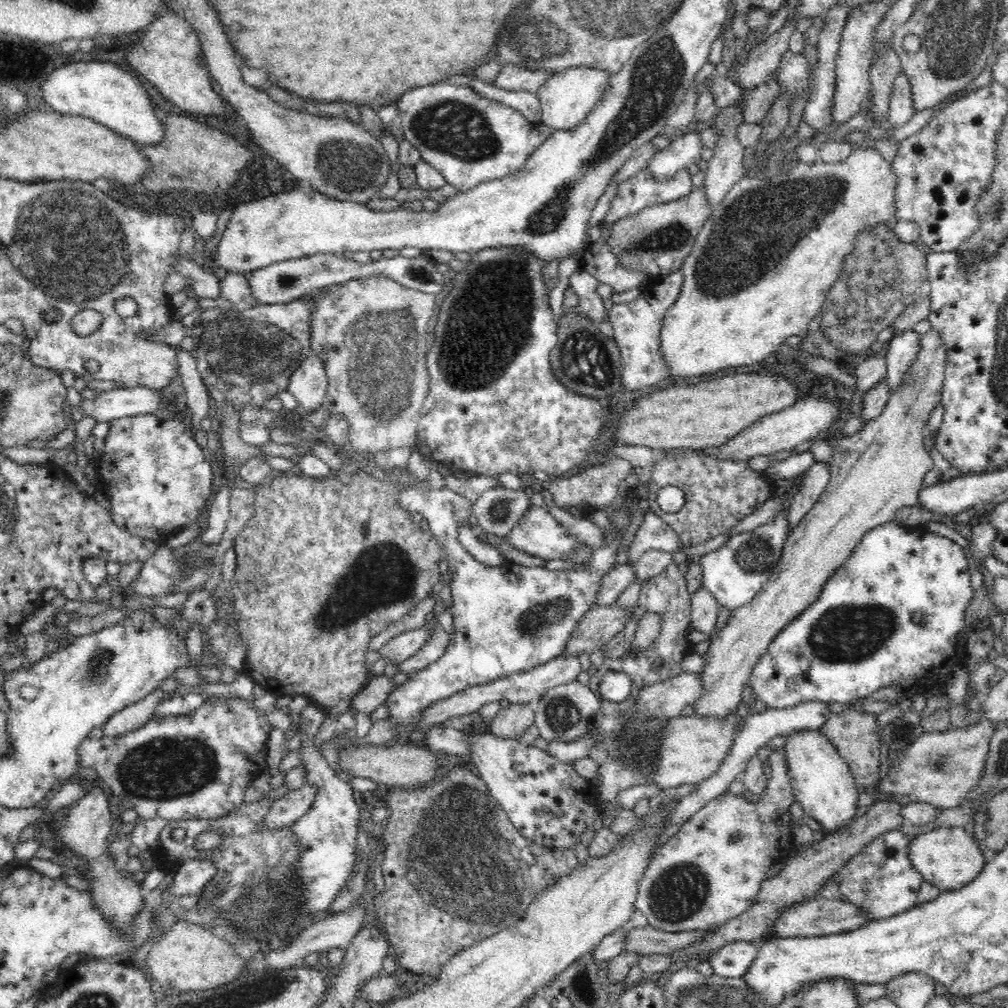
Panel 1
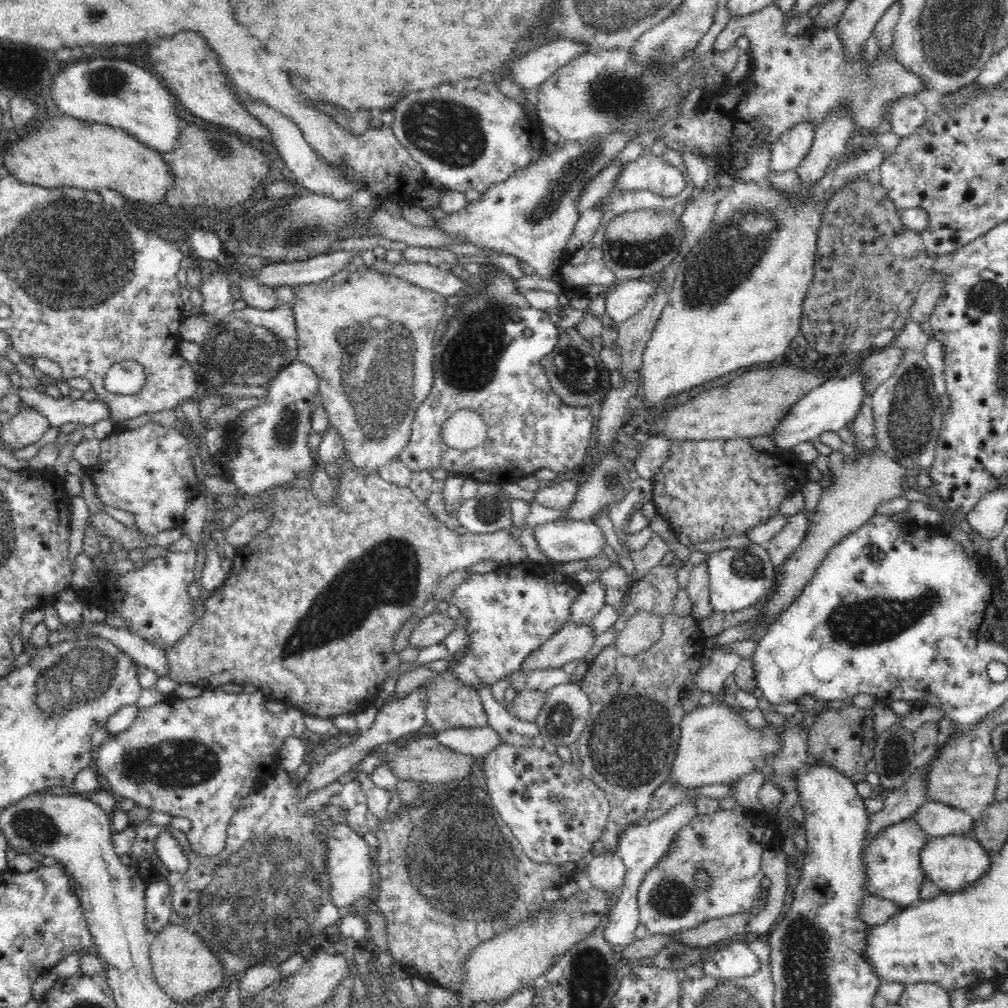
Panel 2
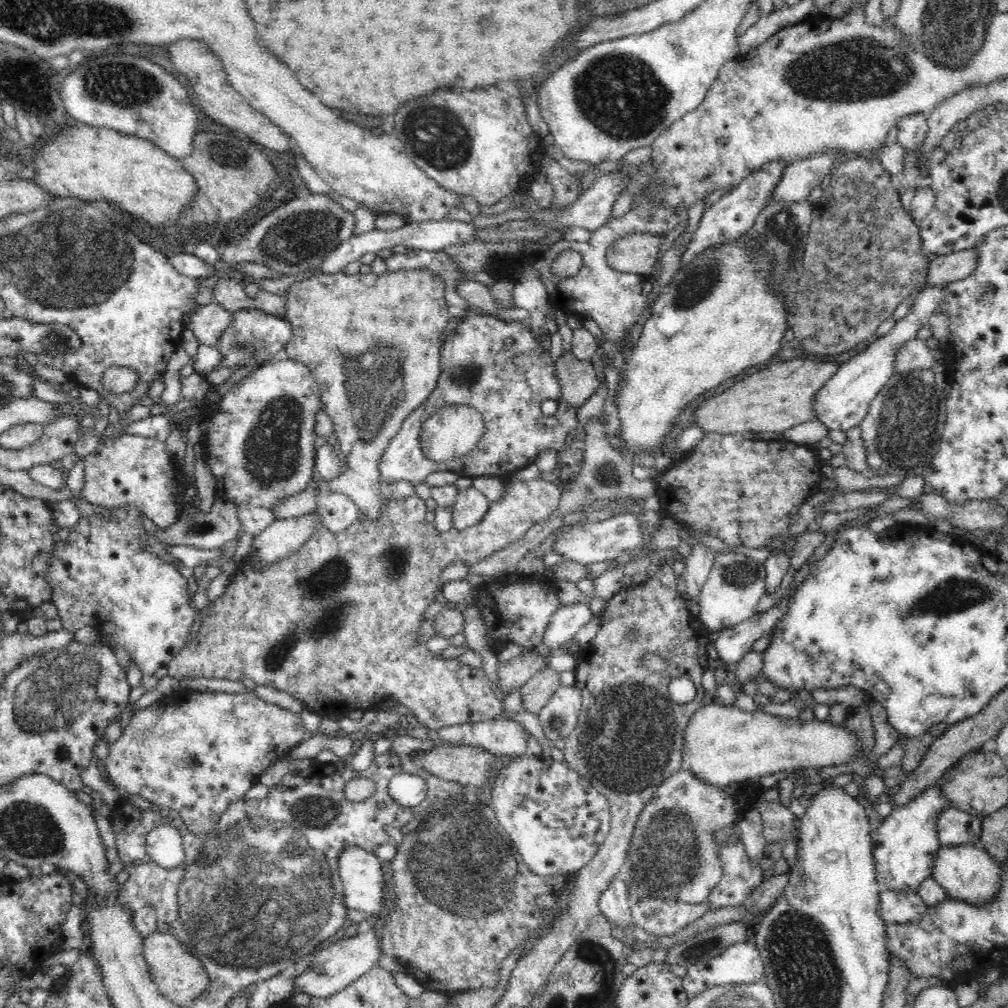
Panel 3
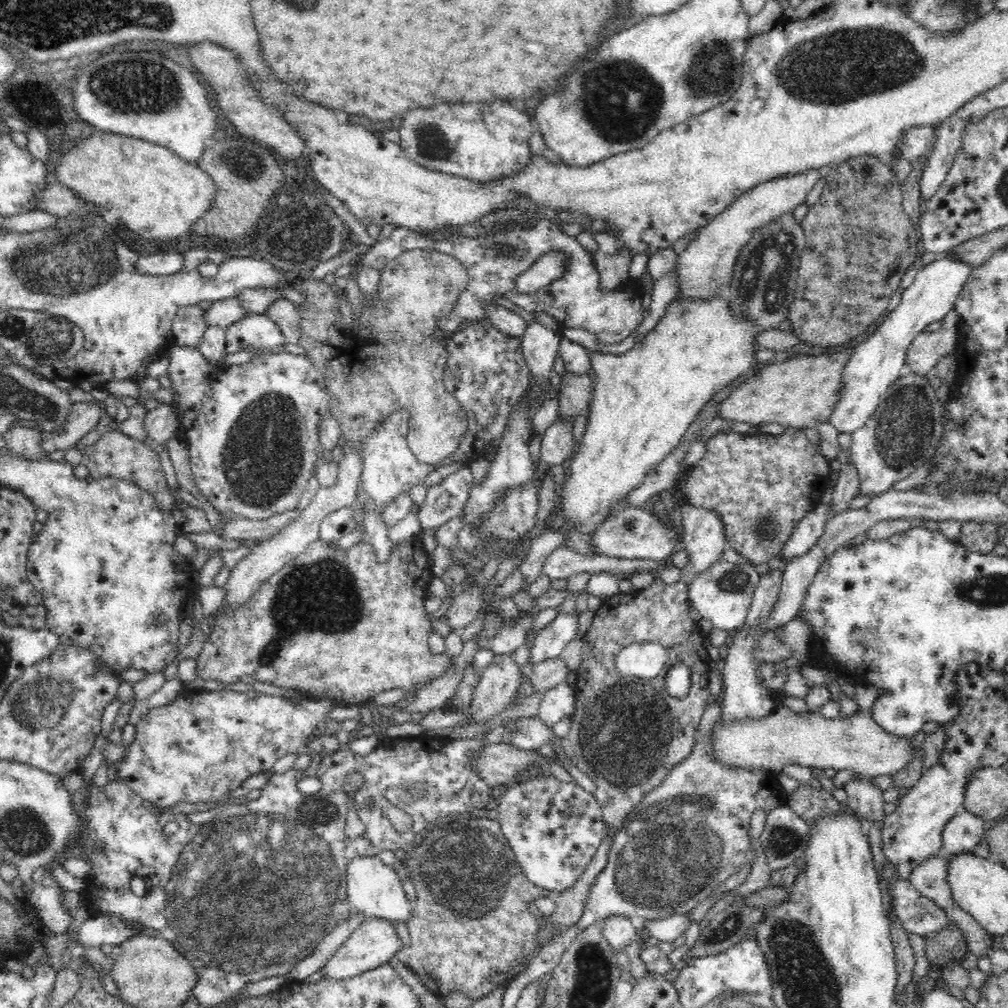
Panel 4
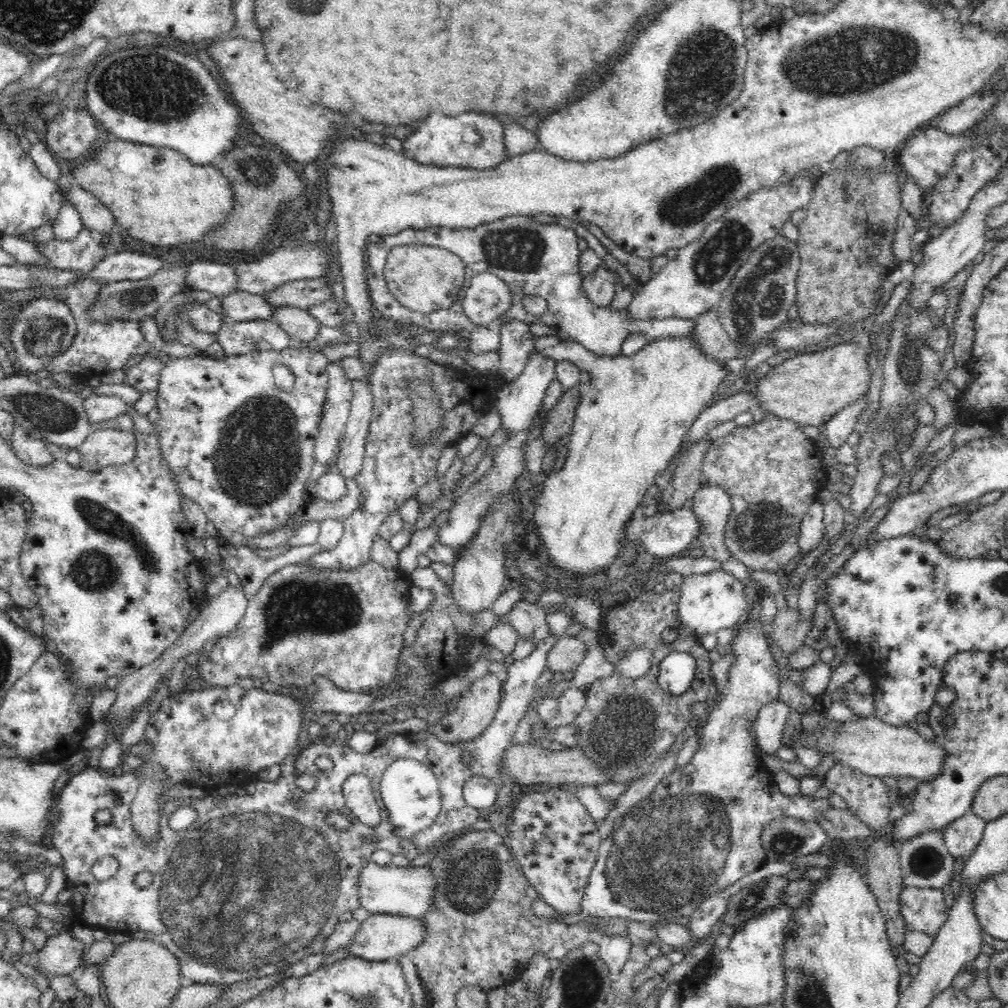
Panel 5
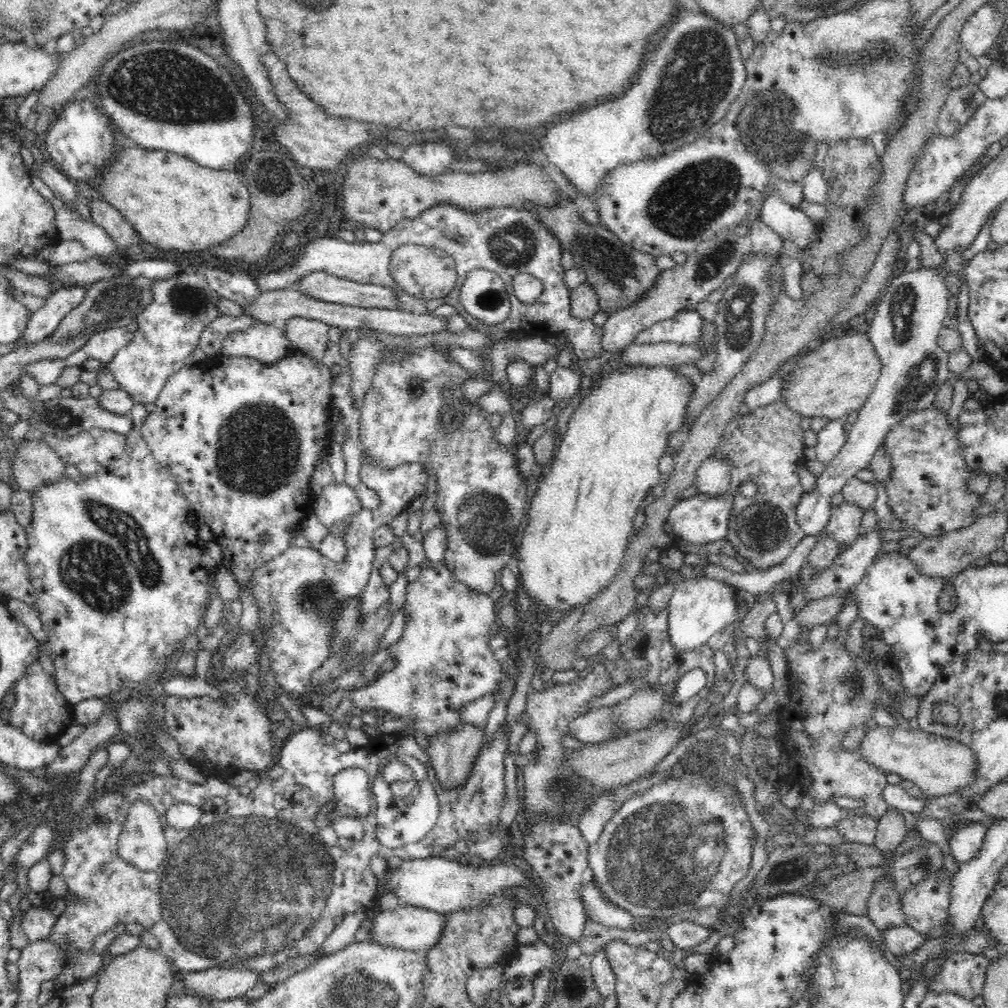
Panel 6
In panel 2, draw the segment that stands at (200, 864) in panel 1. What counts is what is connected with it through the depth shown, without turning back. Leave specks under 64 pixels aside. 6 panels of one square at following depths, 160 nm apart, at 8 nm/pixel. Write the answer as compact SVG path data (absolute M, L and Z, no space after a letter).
M154 882L147 886L145 892L145 925L153 934L169 923L172 913L172 895L169 882Z

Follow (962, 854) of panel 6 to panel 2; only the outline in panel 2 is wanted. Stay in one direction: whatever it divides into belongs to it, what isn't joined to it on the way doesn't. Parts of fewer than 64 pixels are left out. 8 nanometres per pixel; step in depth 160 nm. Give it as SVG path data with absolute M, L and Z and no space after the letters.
M930 800L924 806L920 806L912 817L918 821L923 832L930 834L932 838L950 836L950 834L971 835L972 824L976 819L965 810Z

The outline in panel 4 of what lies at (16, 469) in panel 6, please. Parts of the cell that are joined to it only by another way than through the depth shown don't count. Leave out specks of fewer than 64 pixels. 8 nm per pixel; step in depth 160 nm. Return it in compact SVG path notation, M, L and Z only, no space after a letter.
M12 427L3 434L4 445L13 453L20 454L32 461L42 461L44 449L42 449L41 431L29 427Z

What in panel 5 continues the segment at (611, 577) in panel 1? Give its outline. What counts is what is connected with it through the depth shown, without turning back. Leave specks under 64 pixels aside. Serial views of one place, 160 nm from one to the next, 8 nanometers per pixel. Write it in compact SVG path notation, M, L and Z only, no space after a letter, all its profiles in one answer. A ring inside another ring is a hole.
M550 634L538 649L519 661L513 661L508 666L499 709L494 720L482 734L478 735L478 738L468 742L458 742L458 744L446 744L429 733L418 735L406 732L404 735L389 736L378 743L372 752L366 754L356 752L350 745L320 744L320 740L313 738L312 743L300 751L294 764L294 772L290 776L280 776L275 782L269 782L262 777L260 781L256 782L256 791L252 794L252 810L262 810L262 812L244 812L244 814L222 816L222 818L210 820L210 824L206 824L206 826L214 826L216 838L206 838L204 834L200 836L200 832L196 838L188 838L186 831L172 830L169 827L170 815L180 804L190 803L190 794L192 793L171 792L168 795L164 792L161 799L167 800L167 803L159 814L158 840L154 844L145 844L133 830L129 809L141 784L139 776L128 769L122 774L105 773L90 767L82 770L80 774L72 776L66 782L66 786L55 794L53 800L56 803L56 810L58 810L58 820L54 824L52 844L62 855L67 888L72 892L72 898L68 904L72 908L74 922L88 926L98 934L108 929L118 930L120 933L126 932L126 930L153 932L156 940L174 952L181 961L183 980L194 984L230 987L235 983L264 976L264 974L283 973L288 967L294 966L295 962L300 962L307 955L320 953L324 949L327 938L335 929L336 923L340 922L338 916L344 912L354 912L361 907L358 878L360 878L360 872L366 862L371 860L371 854L377 850L386 850L393 855L403 854L411 861L416 856L422 856L434 847L436 848L439 844L452 841L457 835L467 831L471 824L478 822L480 817L478 809L470 806L462 798L463 787L470 778L477 775L501 783L503 779L500 771L502 754L506 754L506 750L515 742L514 733L518 722L528 711L530 702L535 696L536 680L547 668L548 653L556 646L558 640L560 637ZM464 752L468 752L474 758L470 766L464 765L462 762ZM322 754L326 754L334 763L330 772L323 772L316 765L316 760ZM401 756L418 760L430 768L437 777L441 792L440 814L428 828L420 830L410 840L393 834L393 824L389 823L387 808L379 791L383 770ZM304 774L310 774L318 781L316 788L310 792L297 786L298 778ZM352 774L364 774L370 780L381 812L381 821L375 827L357 823L346 804L341 787ZM100 809L111 812L111 823L96 825L93 814ZM332 811L342 811L350 816L350 828L347 831L334 830L333 826L329 825L326 818ZM264 812L274 812L274 814L264 814ZM282 816L288 816L288 818L282 818ZM230 818L238 820L238 824L242 824L242 832L244 832L244 820L248 818L248 824L254 820L254 838L228 838L228 836L216 834L216 830L220 830L216 826L224 826L224 832L230 832L230 830L234 830L234 826L238 826L238 824L230 824ZM304 818L310 818L310 820L304 820ZM224 820L226 820L226 824L224 824ZM302 824L306 824L308 828ZM371 834L376 836L377 842L364 839ZM105 856L116 858L119 864L118 872L108 880L96 880L91 871L92 865ZM142 870L152 874L152 884L146 888L140 888L134 883L134 876L140 874ZM264 880L268 880L268 882L264 882Z

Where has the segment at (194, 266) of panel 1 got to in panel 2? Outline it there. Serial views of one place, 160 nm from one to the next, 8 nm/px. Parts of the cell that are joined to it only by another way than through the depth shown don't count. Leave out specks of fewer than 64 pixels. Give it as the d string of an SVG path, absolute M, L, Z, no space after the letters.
M201 272L200 291L203 297L203 311L205 315L213 315L226 304L233 304L234 298L230 294L231 282L226 273L205 274Z

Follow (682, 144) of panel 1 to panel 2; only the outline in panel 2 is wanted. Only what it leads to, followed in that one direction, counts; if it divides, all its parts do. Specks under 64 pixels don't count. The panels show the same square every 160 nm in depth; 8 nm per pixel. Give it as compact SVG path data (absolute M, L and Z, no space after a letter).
M652 154L640 156L634 162L626 163L617 176L612 191L648 189L662 196L676 196L686 186L683 173L668 163L666 156Z

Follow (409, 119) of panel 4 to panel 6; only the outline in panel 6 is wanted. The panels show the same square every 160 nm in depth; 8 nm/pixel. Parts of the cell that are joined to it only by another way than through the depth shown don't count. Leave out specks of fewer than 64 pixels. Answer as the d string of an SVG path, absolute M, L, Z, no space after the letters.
M438 142L408 146L403 149L403 154L402 162L422 176L444 174L448 172L454 160L462 160L458 159L456 153L452 152L446 144L438 144Z

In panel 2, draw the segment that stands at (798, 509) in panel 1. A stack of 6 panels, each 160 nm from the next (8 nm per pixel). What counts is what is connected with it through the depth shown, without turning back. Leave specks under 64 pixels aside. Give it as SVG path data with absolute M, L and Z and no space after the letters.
M798 512L788 518L788 524L782 531L767 542L765 549L770 555L776 573L787 562L794 550L802 545L809 526L808 512Z

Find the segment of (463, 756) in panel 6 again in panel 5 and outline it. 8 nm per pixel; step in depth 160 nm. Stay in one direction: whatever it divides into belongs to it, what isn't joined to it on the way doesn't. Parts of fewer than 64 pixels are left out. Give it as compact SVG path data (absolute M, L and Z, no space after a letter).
M488 672L481 679L470 683L468 690L464 691L455 702L452 712L443 716L436 724L430 725L428 733L446 744L458 744L458 742L468 742L478 738L478 735L482 734L494 720L499 709L503 692L500 687L501 682L502 680L494 673Z

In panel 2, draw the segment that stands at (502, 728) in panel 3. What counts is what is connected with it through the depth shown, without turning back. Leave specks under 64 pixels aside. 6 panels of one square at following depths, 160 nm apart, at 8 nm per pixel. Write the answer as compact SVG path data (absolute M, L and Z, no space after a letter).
M492 726L456 727L442 730L436 734L440 744L460 754L472 755L474 758L490 754L490 750L505 744L500 734Z

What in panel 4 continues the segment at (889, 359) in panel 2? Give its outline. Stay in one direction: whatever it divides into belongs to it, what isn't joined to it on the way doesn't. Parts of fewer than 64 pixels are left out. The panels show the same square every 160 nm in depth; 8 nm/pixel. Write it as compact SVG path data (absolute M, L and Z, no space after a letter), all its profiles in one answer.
M950 311L942 320L940 329L934 332L922 331L917 334L906 350L907 372L926 376L934 372L934 367L942 356L954 354L960 342L960 315Z

